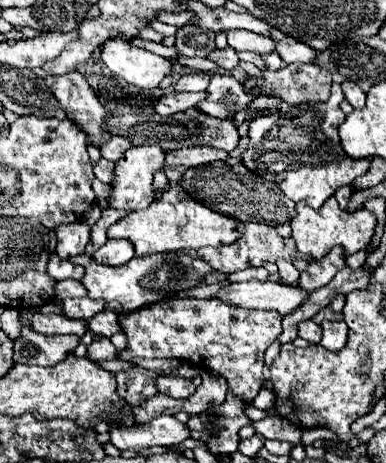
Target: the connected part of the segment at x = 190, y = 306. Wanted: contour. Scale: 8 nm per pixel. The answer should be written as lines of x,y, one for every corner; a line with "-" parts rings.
165,299
123,313
121,329
127,335
127,351
117,359
179,359
213,371
227,379
229,391
251,403
263,387
263,353
279,337
283,315
273,309
233,307
221,299

